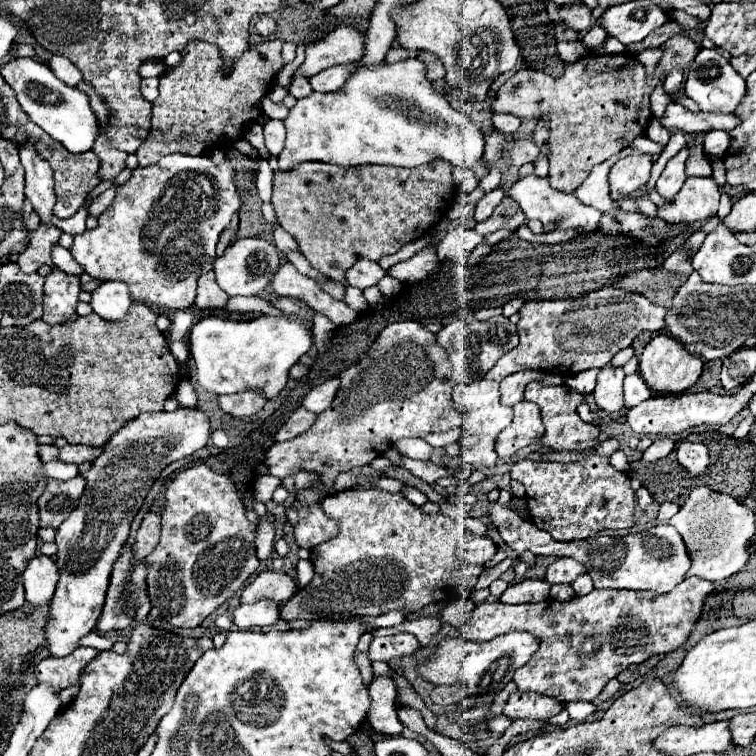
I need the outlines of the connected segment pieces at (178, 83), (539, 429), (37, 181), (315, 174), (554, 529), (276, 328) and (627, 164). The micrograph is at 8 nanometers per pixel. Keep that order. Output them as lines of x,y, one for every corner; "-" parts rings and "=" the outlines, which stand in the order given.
280,39
260,43
248,49
230,73
222,73
222,59
216,45
204,41
186,45
182,63
160,77
160,97
152,103
152,129
136,151
138,163
148,167
172,153
202,155
208,149
242,139
246,125
262,115
260,99
272,85
274,73
284,67
280,51
=
522,401
514,405
514,421
498,435
496,451
498,457
510,459
522,447
540,441
544,435
544,423
540,419
540,409
536,403
=
20,147
20,161
26,169
26,197
32,201
40,221
52,225
56,203
52,169
32,147
=
306,161
288,171
274,173
272,205
282,229
294,235
300,251
306,255
310,265
318,273
324,273
324,277
348,285
346,271
358,259
378,261
382,255
398,253
406,243
432,231
442,221
448,207
456,201
458,195
460,189
452,179
452,167
448,165
448,161
432,161
414,169
390,165
340,167
322,161
=
590,455
580,463
524,459
514,463
510,475
526,487
532,523
548,531
556,541
586,539
604,529
626,529
634,525
634,491
630,477
618,473
608,463
608,457
=
278,297
274,299
274,305
286,313
296,313
298,319
274,315
262,315
252,321
206,317
192,327
188,347
196,361
196,379
202,389
214,395
224,395
238,393
246,387
262,387
268,399
282,391
288,381
288,369
312,347
310,327
304,325
304,319
312,319
312,313
290,297
=
634,153
624,159
618,159
608,173
610,197
614,201
632,195
650,179
652,159
646,153

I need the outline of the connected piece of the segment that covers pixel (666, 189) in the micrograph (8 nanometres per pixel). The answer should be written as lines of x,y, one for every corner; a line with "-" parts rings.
682,149
678,155
674,155
666,163
660,179
656,181
656,191
664,199
672,199
680,191
680,187
684,185
684,181
686,181
686,173
684,173
684,161
686,161
686,157
688,157
688,149

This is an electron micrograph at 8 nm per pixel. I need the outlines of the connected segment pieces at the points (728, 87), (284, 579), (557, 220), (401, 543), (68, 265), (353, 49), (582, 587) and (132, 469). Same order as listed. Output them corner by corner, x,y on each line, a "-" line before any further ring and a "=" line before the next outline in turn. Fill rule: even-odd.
700,49
686,75
684,87
686,87
686,97
690,97
700,107
700,111
706,113
734,113
738,103
748,93
744,77
736,73
736,69
730,65
728,59
710,49
=
262,571
256,575
240,595
240,603
254,603
260,599
274,599
278,603
288,601
296,591
296,583
282,571
=
528,175
528,177
518,179
512,185
512,189
508,191
508,197
512,197
522,207
526,219
538,219
538,221
542,221
544,227
552,225
552,229
564,229
564,231
576,229
580,233
590,233
590,231
596,231
600,227
602,213
598,209
584,205
572,193
562,193
562,191
552,189
548,179
542,179
542,177
=
354,487
354,489
346,489
346,491
336,491
336,493
330,493
330,497
326,497
326,499
322,499
322,511
328,515
328,517
334,517
334,521
338,521
338,525
340,525
340,531
338,531
338,535
336,537
332,537
330,541
326,541
326,543
322,543
322,545
316,545
314,549
310,549
310,561
312,561
312,565
314,565
314,569
316,569
316,575
314,575
314,579
310,581
310,585
308,587
304,587
304,589
300,589
288,603
284,603
282,605
282,609
280,609
280,615
282,615
282,619
284,621
294,621
294,619
312,619
312,621
316,621
316,619
350,619
350,617
358,617
358,615
382,615
382,613
386,613
386,611
390,611
390,609
412,609
412,611
418,611
418,609
422,609
424,605
428,605
428,603
444,603
444,601
454,601
454,599
460,599
460,597
464,597
464,591
466,589
454,589
454,581
452,581
452,577
454,577
454,573
462,567
464,564
474,564
474,565
482,565
482,563
466,563
464,561
464,555
458,555
458,551
460,549
464,549
474,537
488,537
486,535
477,535
466,529
465,525
456,525
450,517
446,517
446,515
442,515
442,513
438,513
438,515
426,515
426,513
422,513
422,509
420,507
416,507
416,505
412,505
402,493
388,493
388,491
382,491
382,489
366,489
366,487
=
58,243
52,247
52,263
54,263
58,269
62,269
64,273
70,273
70,275
82,275
82,273
84,273
82,265
78,265
78,263
70,257
70,251
64,249
64,247
60,247
=
338,27
328,33
326,39
306,47
304,63
294,71
294,77
310,79
314,73
320,73
332,65
342,65
348,61
358,61
364,55
364,33
358,33
354,27
=
582,575
578,581
574,581
574,585
572,585
572,589
576,591
576,595
586,595
586,593
590,593
594,587
592,587
592,579
590,579
590,575
=
178,407
174,413
144,413
114,433
92,469
82,473
86,477
82,517
68,517
56,531
56,565
60,579
44,625
50,657
70,655
80,645
80,639
96,627
104,607
112,565
122,543
128,539
130,523
142,507
146,493
166,465
204,447
208,443
208,433
210,421
198,409

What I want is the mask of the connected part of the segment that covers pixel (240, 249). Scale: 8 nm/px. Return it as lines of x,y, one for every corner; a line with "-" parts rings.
238,239
232,247
224,251
222,257
214,259
214,273
218,285
230,295
260,295
268,285
276,269
280,267
280,257
276,245
264,239

